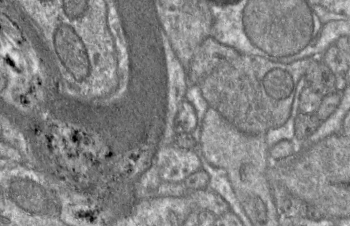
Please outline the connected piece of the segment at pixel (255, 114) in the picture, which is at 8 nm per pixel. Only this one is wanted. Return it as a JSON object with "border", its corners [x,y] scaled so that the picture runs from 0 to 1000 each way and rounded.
{"border":[[[689,239],[663,270],[629,279],[566,381],[597,473],[623,491],[683,580],[714,597],[760,593],[771,571],[809,558],[826,527],[849,372],[874,332],[894,265],[869,257],[814,283],[746,248]]]}

